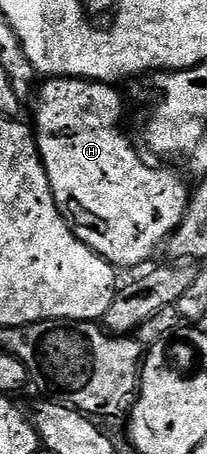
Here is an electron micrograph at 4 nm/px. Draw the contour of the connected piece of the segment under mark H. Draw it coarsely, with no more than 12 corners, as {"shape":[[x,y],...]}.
{"shape":[[79,76],[35,93],[36,145],[76,237],[117,269],[176,231],[190,188]]}

